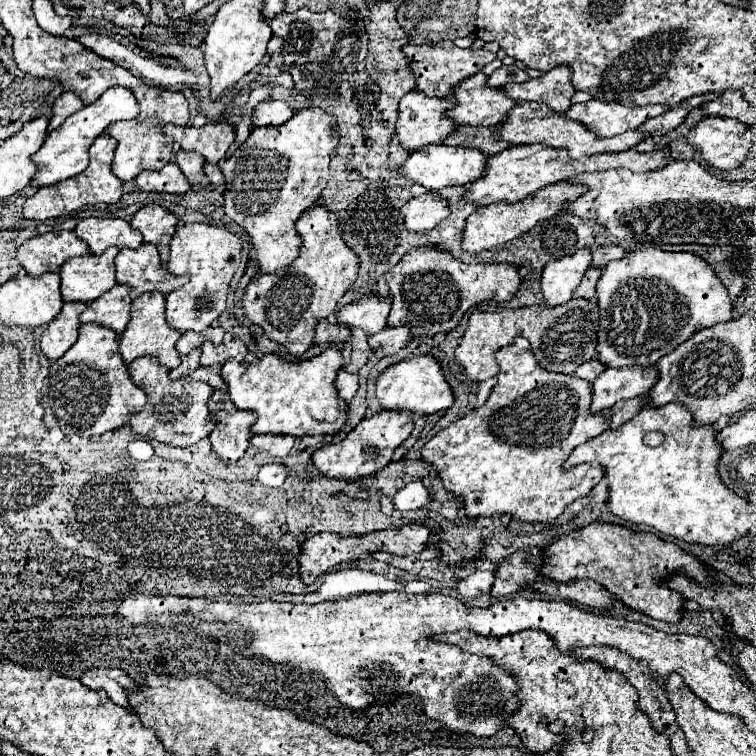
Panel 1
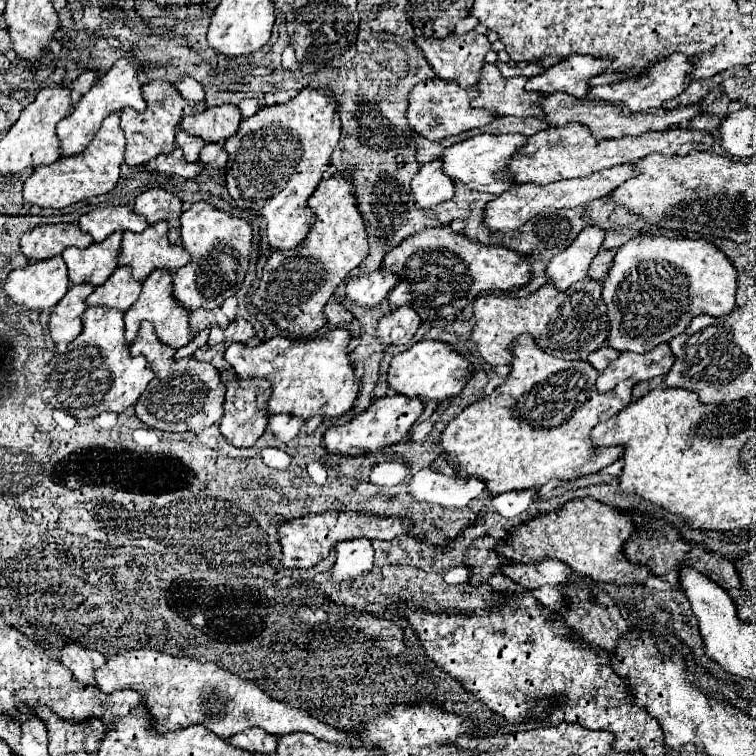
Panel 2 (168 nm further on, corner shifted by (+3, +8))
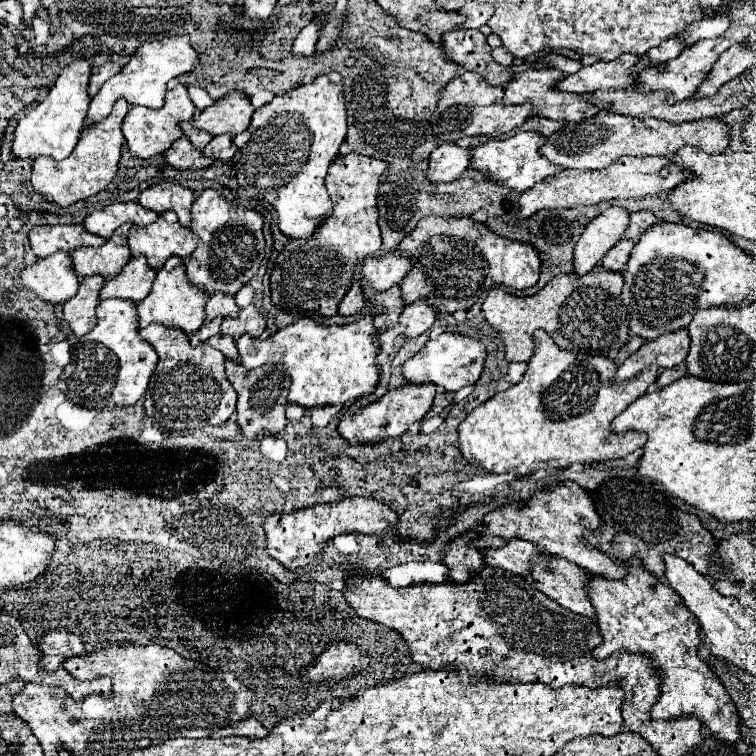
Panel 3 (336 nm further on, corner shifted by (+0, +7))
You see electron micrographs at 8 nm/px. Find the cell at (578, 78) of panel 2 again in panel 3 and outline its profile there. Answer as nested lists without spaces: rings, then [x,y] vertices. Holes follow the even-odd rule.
[[[623,54],[613,62],[597,62],[591,66],[583,66],[577,74],[571,74],[565,80],[561,80],[557,88],[575,94],[587,94],[609,88],[631,88],[633,84],[637,84],[639,74],[635,74],[633,68],[641,58],[643,56]]]

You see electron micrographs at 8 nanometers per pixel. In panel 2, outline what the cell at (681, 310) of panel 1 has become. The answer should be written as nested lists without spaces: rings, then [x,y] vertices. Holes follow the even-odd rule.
[[[642,233],[616,251],[612,267],[604,279],[602,301],[608,307],[608,323],[610,323],[610,335],[606,341],[612,349],[620,353],[622,351],[646,353],[680,335],[696,315],[706,313],[710,317],[724,317],[734,309],[734,295],[736,295],[736,269],[718,247],[710,245],[704,239],[682,239],[682,237],[670,239]]]

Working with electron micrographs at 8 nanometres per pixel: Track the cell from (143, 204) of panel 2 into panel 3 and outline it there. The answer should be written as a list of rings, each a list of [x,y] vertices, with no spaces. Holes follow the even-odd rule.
[[[159,182],[149,186],[147,190],[143,190],[139,194],[139,202],[145,208],[155,210],[157,214],[165,212],[165,210],[175,210],[179,216],[179,224],[181,226],[189,226],[191,224],[191,216],[189,216],[189,208],[195,200],[195,194],[179,184],[173,182]]]

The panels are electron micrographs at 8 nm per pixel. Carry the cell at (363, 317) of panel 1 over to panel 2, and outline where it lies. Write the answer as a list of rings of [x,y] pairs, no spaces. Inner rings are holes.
[[[382,269],[368,273],[368,275],[360,275],[360,277],[352,277],[346,285],[346,297],[356,303],[358,307],[364,309],[374,309],[378,307],[390,293],[390,289],[398,283],[396,275],[386,273]]]

